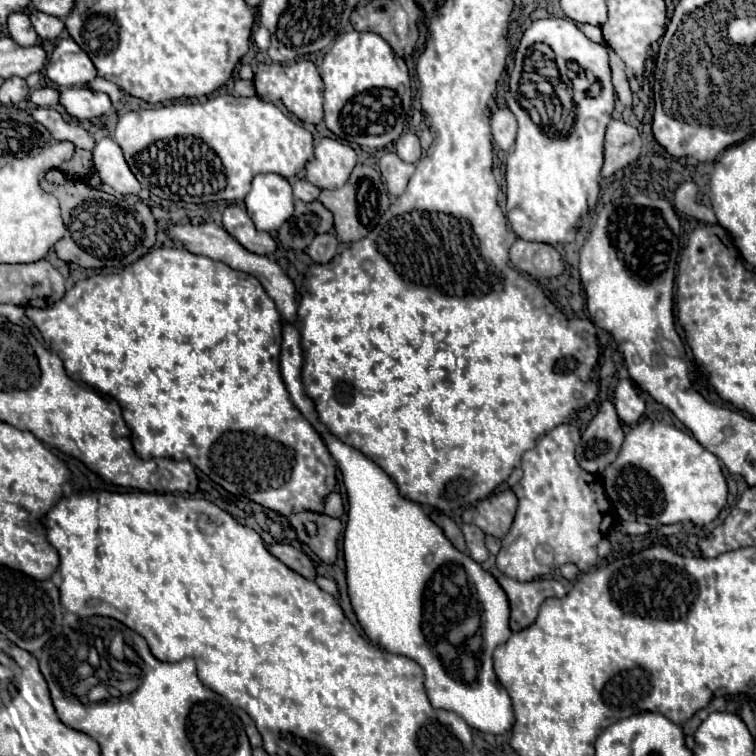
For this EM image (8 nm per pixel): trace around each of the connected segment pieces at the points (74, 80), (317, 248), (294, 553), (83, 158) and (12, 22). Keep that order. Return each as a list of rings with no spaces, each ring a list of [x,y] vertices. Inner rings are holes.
[[[72,37],[62,39],[46,63],[46,75],[60,87],[86,85],[96,77],[92,59],[76,45]]]
[[[330,233],[316,235],[316,239],[308,247],[308,255],[316,263],[328,263],[336,255],[336,247],[338,247],[338,239],[334,235]]]
[[[278,543],[278,545],[270,545],[270,553],[274,557],[278,557],[284,565],[288,565],[292,571],[296,571],[298,575],[314,581],[316,579],[316,567],[314,563],[310,561],[308,555],[304,555],[300,549],[294,549],[292,545],[284,545],[284,543]]]
[[[76,151],[74,153],[74,157],[72,159],[68,159],[68,161],[64,161],[58,169],[62,169],[62,171],[66,171],[66,173],[70,173],[70,175],[74,175],[74,177],[80,177],[80,179],[84,179],[84,175],[92,169],[92,153],[90,151]]]
[[[20,11],[18,13],[12,13],[8,17],[8,23],[6,25],[8,25],[10,37],[16,43],[20,43],[24,47],[38,43],[38,35],[36,35],[36,31],[34,31],[34,27],[32,27],[32,23],[30,23],[30,19],[28,19],[26,13],[20,13]]]

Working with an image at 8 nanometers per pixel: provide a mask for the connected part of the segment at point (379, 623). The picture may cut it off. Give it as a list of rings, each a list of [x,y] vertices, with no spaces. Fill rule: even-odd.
[[[284,323],[282,327],[282,345],[280,345],[280,369],[282,377],[286,377],[288,393],[292,393],[292,403],[300,409],[300,413],[322,433],[328,451],[338,461],[342,471],[344,485],[348,491],[348,525],[344,531],[344,559],[346,559],[346,583],[348,595],[362,625],[364,633],[372,643],[378,643],[390,653],[410,657],[424,669],[424,689],[430,697],[432,707],[454,711],[460,715],[470,727],[486,733],[506,733],[512,727],[512,701],[500,681],[496,681],[496,673],[492,667],[492,651],[510,637],[508,627],[508,599],[496,579],[484,571],[474,559],[456,551],[436,523],[422,511],[420,505],[412,501],[404,501],[396,491],[396,485],[376,463],[364,459],[354,447],[340,443],[328,429],[316,419],[316,411],[312,401],[304,395],[304,387],[300,383],[300,331],[298,327]]]

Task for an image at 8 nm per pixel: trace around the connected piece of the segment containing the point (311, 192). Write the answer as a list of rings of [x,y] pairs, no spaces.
[[[296,177],[294,183],[292,183],[292,187],[294,187],[294,197],[300,199],[300,201],[310,203],[310,201],[316,201],[318,199],[320,189],[316,185],[312,185],[310,181],[306,181],[306,179],[298,179]]]

